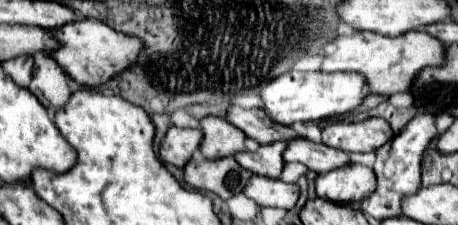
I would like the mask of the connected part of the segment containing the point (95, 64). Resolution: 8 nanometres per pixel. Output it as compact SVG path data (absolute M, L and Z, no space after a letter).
M82 19L76 23L68 23L60 29L54 29L52 33L60 41L60 49L54 51L52 57L76 83L86 85L86 87L104 85L112 77L128 71L128 67L134 65L134 61L138 59L136 55L144 47L138 37L118 33L112 27L108 27L106 23L94 21L94 19Z

